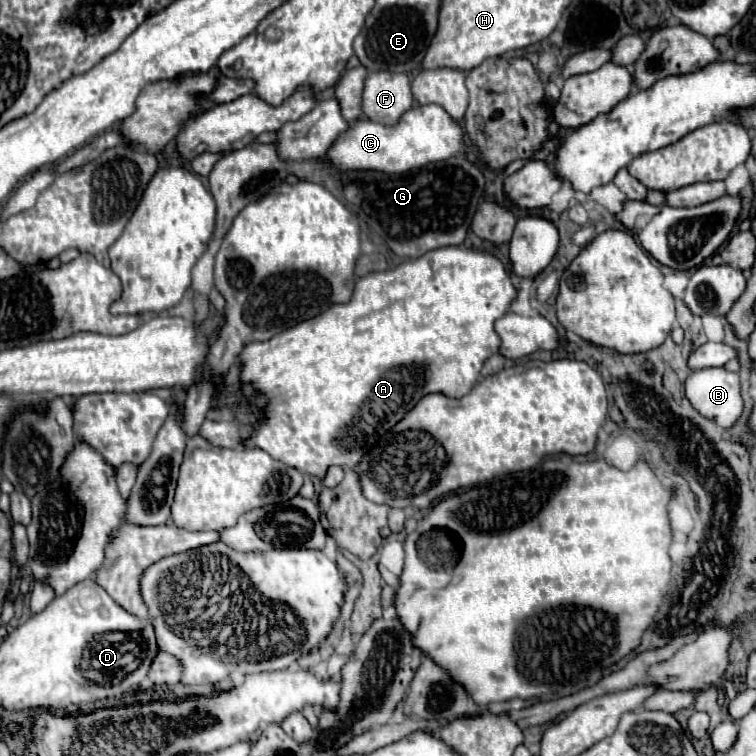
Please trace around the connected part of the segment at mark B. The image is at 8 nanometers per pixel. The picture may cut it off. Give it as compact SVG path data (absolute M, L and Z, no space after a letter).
M723 367L699 369L685 381L685 397L691 401L693 409L707 419L713 419L721 427L731 427L743 409L743 399L739 395L739 375L727 373Z

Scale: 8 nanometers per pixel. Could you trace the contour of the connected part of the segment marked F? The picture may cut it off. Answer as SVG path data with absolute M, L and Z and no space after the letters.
M367 73L363 85L363 115L371 121L393 125L411 109L411 85L403 73Z

